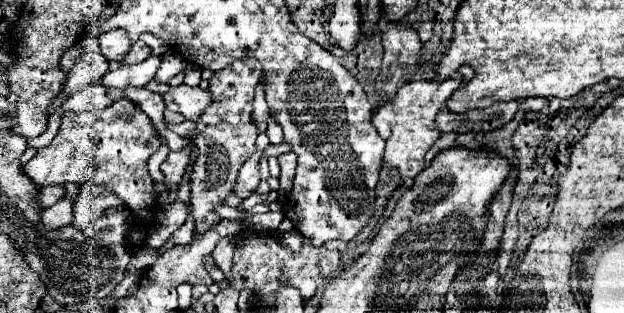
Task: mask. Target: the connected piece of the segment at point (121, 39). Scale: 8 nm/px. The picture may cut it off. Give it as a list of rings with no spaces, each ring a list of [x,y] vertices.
[[[112,29],[100,35],[100,49],[102,49],[102,55],[110,61],[110,69],[114,69],[124,59],[130,45],[132,43],[124,33],[124,29]]]

